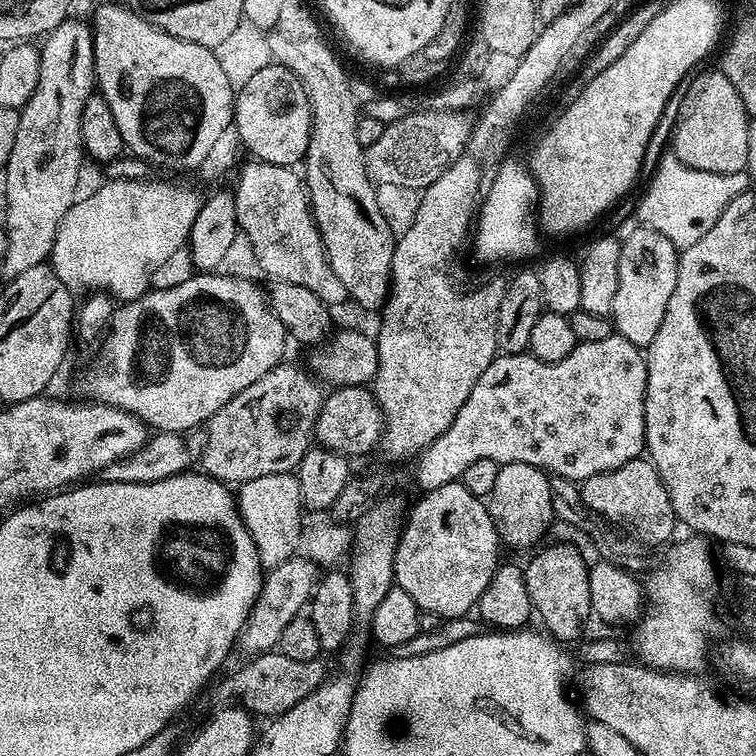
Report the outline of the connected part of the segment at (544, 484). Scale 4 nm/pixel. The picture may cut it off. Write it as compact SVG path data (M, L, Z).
M526 462L502 464L494 490L486 498L488 513L500 536L501 545L512 548L528 548L536 543L554 520L552 511L552 481L549 473L530 466Z

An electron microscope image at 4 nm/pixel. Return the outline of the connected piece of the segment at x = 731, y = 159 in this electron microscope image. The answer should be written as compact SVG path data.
M719 70L693 75L684 92L684 113L672 132L671 155L694 170L710 170L718 174L743 172L748 166L748 122L750 114L738 98L730 78Z

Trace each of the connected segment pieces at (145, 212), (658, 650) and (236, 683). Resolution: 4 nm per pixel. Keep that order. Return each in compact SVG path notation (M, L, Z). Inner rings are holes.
M105 179L101 188L93 190L88 204L77 202L66 210L66 218L62 218L52 243L50 263L58 278L62 278L73 294L107 294L116 302L136 300L153 287L156 271L166 267L187 245L194 218L198 218L202 196L192 188L152 179Z
M699 534L685 537L685 540L677 539L667 549L669 552L652 569L647 569L648 577L642 580L646 603L642 615L635 621L636 633L630 637L630 644L639 663L649 668L700 674L705 671L708 643L716 628L716 591L720 580L716 577L716 560L712 557L713 545Z
M273 650L257 653L250 659L252 659L250 662L228 675L219 684L216 694L221 703L240 703L255 715L264 715L264 718L274 718L291 706L297 705L302 698L316 690L328 676L328 670L321 657L301 662Z

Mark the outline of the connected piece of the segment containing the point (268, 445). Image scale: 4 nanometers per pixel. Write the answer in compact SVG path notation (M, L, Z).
M287 360L281 361L253 385L246 386L242 393L226 402L206 422L206 448L200 454L201 469L216 480L236 486L269 474L292 472L312 446L317 416L325 395L321 383L303 365L300 367Z

